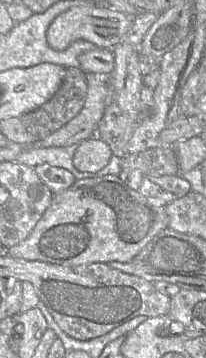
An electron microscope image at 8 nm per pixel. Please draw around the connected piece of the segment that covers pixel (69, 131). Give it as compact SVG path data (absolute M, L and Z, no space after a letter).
M87 74L88 91L82 110L59 130L40 140L35 146L66 147L97 136L99 124L110 100L107 78Z

